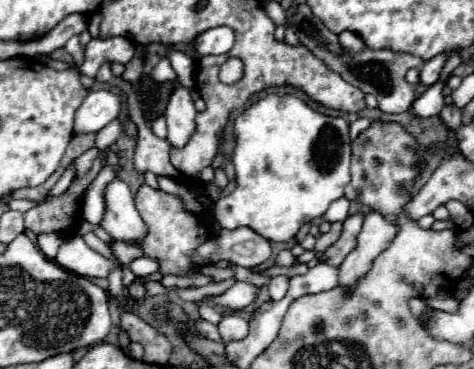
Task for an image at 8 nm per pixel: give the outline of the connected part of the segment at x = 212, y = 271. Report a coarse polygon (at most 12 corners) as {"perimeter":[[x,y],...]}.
{"perimeter":[[236,264],[220,270],[216,266],[202,266],[200,272],[214,282],[234,278]]}

